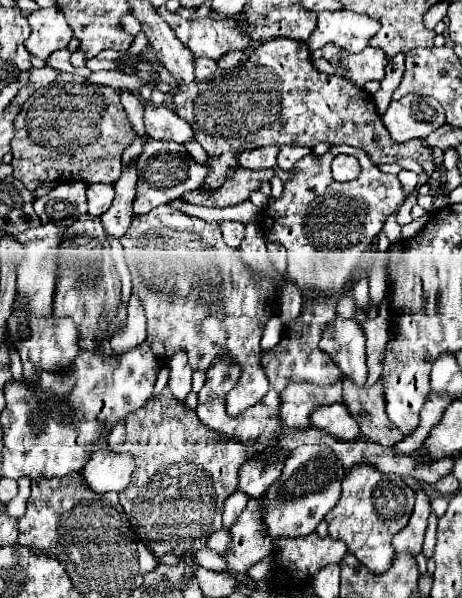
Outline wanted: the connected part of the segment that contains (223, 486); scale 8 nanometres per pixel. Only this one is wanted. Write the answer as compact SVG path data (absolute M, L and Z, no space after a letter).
M164 388L162 394L150 398L140 410L132 412L126 418L126 440L122 442L122 446L116 446L114 450L132 452L138 468L128 488L122 490L118 496L120 496L120 504L126 510L138 538L150 544L156 559L164 553L172 553L177 556L177 547L178 553L183 554L190 549L206 548L206 538L212 532L222 528L222 502L232 492L236 492L238 468L262 448L264 446L240 446L238 442L232 442L230 438L214 430L208 430L196 418L194 412L186 412L184 404L176 402L176 398L172 396L168 388Z

